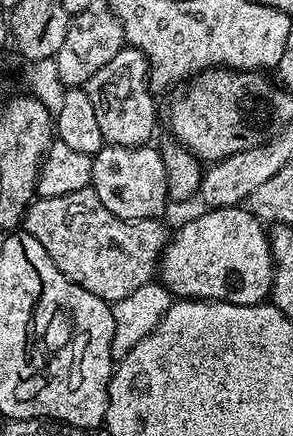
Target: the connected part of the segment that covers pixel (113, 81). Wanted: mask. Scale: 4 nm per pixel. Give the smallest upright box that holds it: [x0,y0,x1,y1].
[86,47,156,148]

